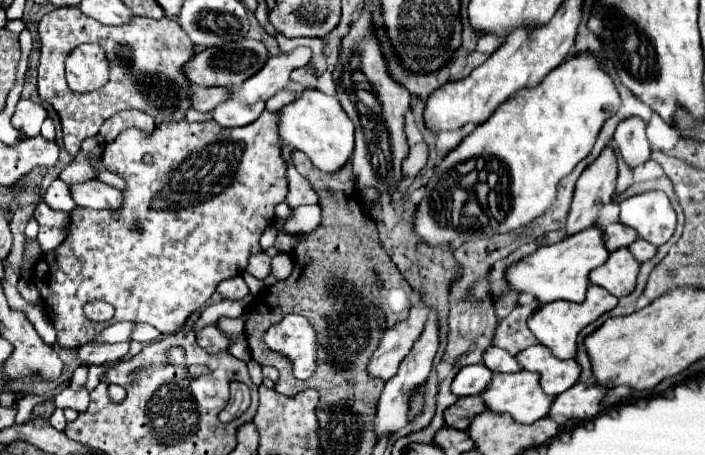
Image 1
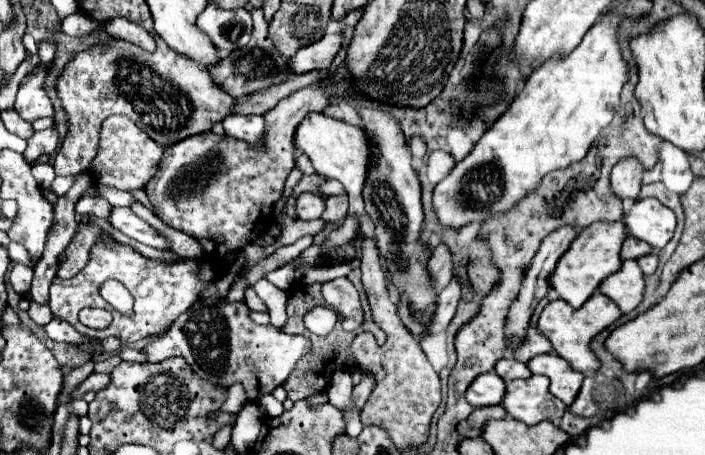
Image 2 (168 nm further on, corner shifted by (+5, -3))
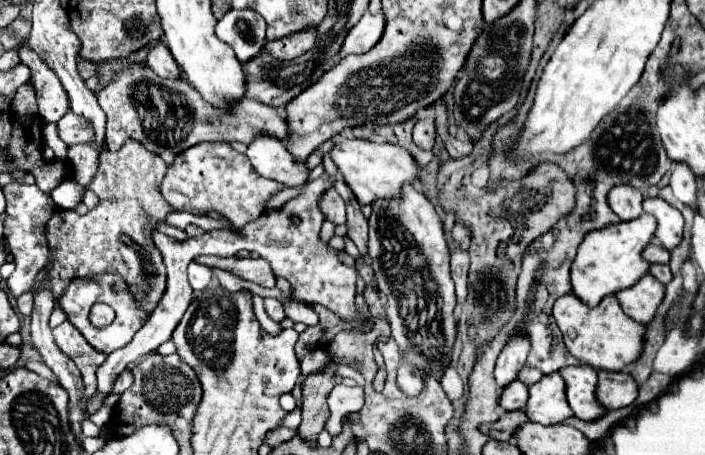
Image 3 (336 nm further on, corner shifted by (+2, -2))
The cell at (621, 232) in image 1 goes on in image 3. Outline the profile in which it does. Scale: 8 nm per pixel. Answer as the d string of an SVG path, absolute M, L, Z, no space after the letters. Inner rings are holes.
M650 243L650 245L644 249L644 259L646 259L648 263L670 263L670 251L664 249L662 245Z

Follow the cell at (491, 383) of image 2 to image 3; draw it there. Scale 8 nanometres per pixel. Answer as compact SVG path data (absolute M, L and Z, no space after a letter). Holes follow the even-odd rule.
M520 381L510 383L508 387L504 387L502 397L500 397L500 405L506 411L516 411L516 409L526 409L526 399L528 399L528 387L522 385Z

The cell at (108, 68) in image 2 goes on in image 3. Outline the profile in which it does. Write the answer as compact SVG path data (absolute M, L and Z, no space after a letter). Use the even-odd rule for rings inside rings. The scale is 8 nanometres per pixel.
M150 67L138 69L138 75L116 75L114 81L98 91L98 103L108 115L106 143L110 151L118 151L118 147L122 147L126 139L134 139L142 143L148 151L160 155L166 165L172 165L178 153L204 141L238 141L250 145L250 141L256 139L256 133L270 135L280 141L288 139L286 115L278 109L252 99L242 99L228 111L216 111L216 107L206 103L202 95L198 95L198 91L190 87L188 81L160 79Z

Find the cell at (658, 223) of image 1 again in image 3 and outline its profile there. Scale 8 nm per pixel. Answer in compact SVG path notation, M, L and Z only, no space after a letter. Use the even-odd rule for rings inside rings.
M662 197L644 199L644 211L658 219L658 229L654 239L660 245L664 245L668 251L678 247L682 241L682 229L684 229L682 213L670 203L666 203Z

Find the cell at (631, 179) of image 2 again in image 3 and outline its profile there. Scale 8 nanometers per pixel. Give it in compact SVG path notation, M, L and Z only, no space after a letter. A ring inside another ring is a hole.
M618 185L608 195L608 203L620 221L638 219L642 215L642 201L644 197L628 185Z

